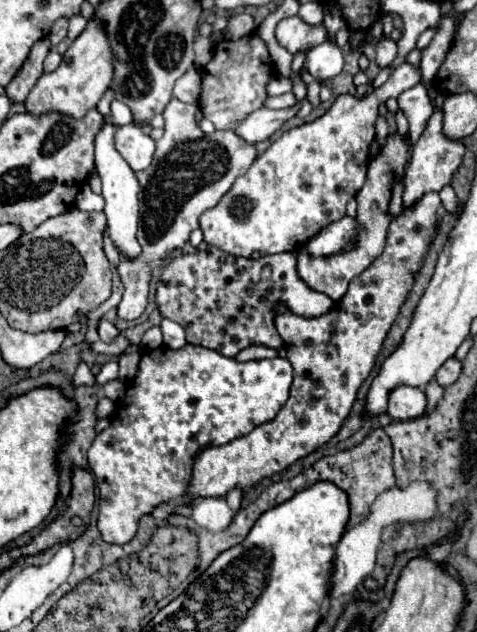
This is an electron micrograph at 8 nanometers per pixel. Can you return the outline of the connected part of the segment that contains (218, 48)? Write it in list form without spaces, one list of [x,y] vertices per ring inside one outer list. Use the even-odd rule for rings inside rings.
[[[244,36],[240,40],[222,40],[214,46],[214,58],[202,70],[202,94],[200,94],[200,110],[202,114],[214,122],[218,130],[234,128],[242,116],[262,108],[266,98],[266,82],[274,74],[274,64],[268,56],[266,44],[256,36]]]

